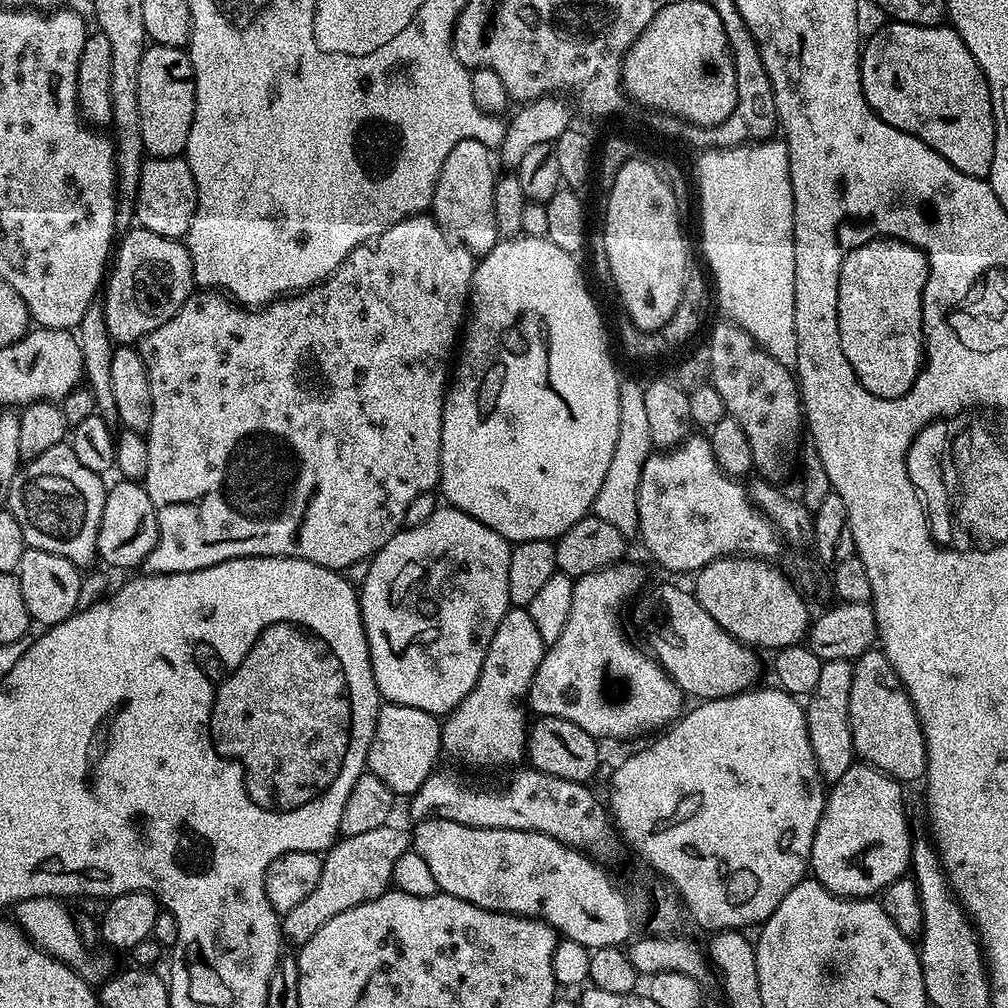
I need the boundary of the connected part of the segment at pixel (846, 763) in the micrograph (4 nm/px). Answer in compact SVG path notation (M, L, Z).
M825 660L818 686L806 700L808 737L810 750L814 750L816 771L829 785L838 782L854 763L856 751L850 730L850 682L852 681L851 660Z

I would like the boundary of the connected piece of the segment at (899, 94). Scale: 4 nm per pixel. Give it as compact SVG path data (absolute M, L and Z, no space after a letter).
M888 22L872 37L867 37L860 54L858 88L864 94L864 103L877 112L885 122L903 132L911 132L942 154L962 174L986 178L994 162L996 115L992 112L992 95L988 80L962 38L951 26L934 24L901 24Z

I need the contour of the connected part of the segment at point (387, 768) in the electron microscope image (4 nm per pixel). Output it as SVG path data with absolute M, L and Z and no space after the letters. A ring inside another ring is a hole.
M381 703L376 719L374 738L368 751L367 771L374 773L397 797L411 797L418 791L422 782L437 771L436 759L441 759L440 730L442 724L431 712L402 706L401 704Z

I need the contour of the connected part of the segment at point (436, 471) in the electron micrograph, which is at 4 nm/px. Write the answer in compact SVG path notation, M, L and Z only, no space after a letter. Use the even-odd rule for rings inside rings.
M417 214L408 216L402 222L390 226L390 230L386 230L375 236L374 239L367 240L362 246L358 246L336 267L335 272L327 280L322 281L321 284L315 284L313 288L299 294L289 295L287 298L274 300L271 304L255 310L233 302L227 295L221 294L219 291L196 290L189 296L187 302L177 310L174 318L170 318L170 322L158 326L158 330L146 334L143 340L139 341L138 347L146 362L146 370L150 378L150 398L154 398L154 414L146 433L148 449L150 450L150 466L146 466L146 474L142 483L150 494L150 502L154 502L160 541L145 558L142 565L143 571L154 576L165 576L175 572L193 572L221 564L227 560L238 560L241 556L289 556L295 560L314 562L323 568L347 570L354 562L367 560L375 556L378 550L382 550L382 546L386 546L386 542L390 542L390 538L394 538L394 534L405 527L404 519L410 502L414 502L414 498L418 498L418 494L433 491L440 483L444 393L450 383L450 365L454 360L454 349L457 347L458 337L461 335L462 325L466 320L466 309L470 304L473 267L474 257L469 248L465 248L463 244L451 239L431 215Z

